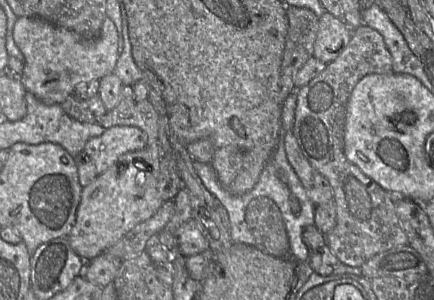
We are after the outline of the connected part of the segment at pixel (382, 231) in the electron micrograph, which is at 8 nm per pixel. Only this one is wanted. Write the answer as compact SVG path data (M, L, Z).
M362 24L352 30L351 39L340 55L328 63L326 68L308 84L295 91L296 107L292 128L293 135L305 158L329 181L333 190L333 201L336 204L336 225L326 235L327 244L340 262L358 268L378 253L409 244L407 235L397 216L395 194L386 191L366 176L344 154L347 107L354 87L363 77L369 74L390 74L393 72L392 56L383 37L373 28Z

